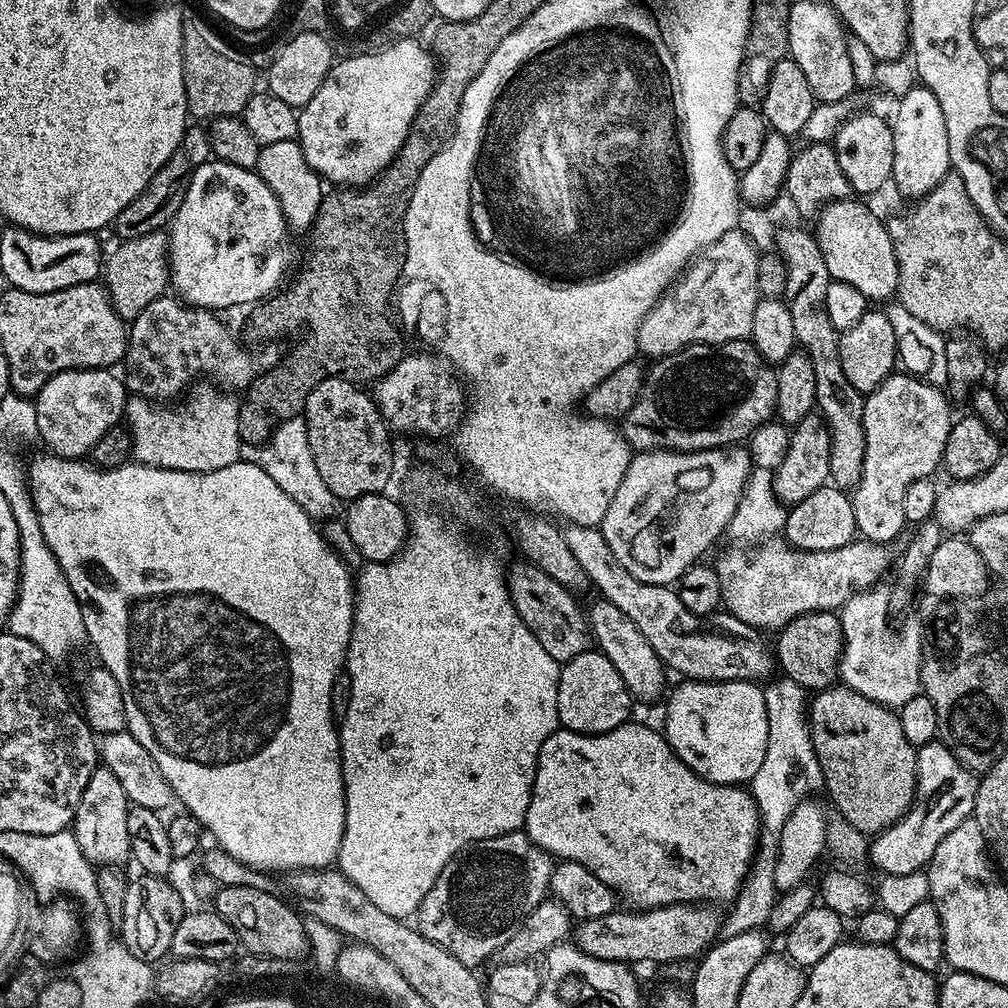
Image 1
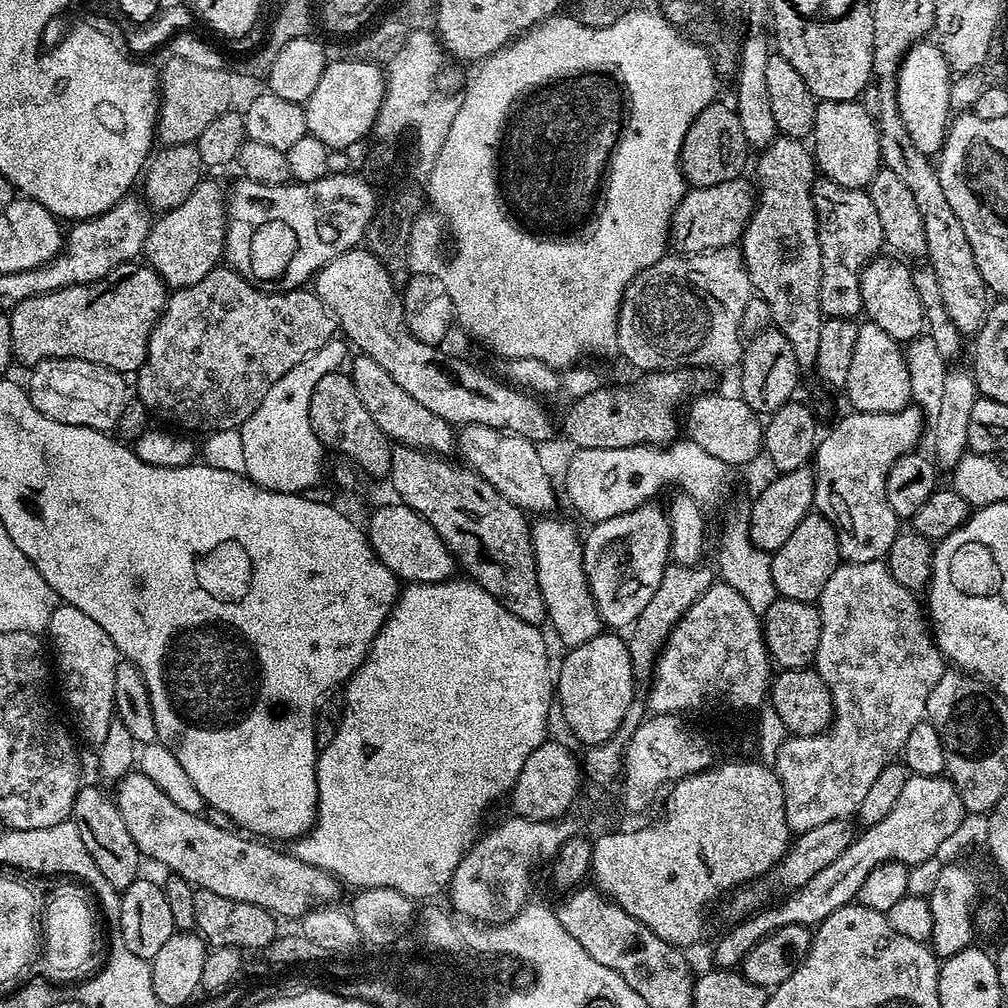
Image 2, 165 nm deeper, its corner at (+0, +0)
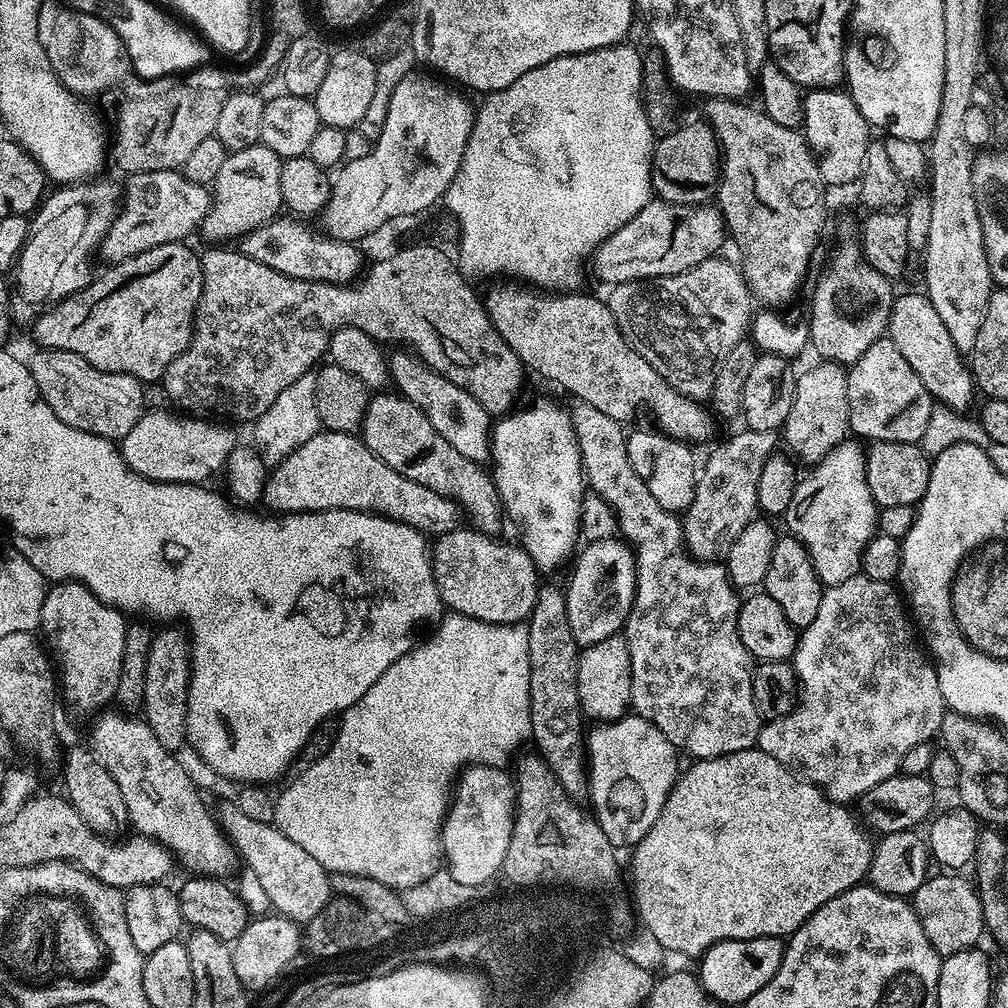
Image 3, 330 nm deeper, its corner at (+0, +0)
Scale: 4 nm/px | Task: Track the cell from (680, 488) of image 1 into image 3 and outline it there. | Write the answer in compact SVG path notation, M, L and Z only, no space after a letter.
M623 539L593 540L579 549L571 568L572 577L569 578L568 584L566 583L564 594L566 610L570 618L570 634L574 634L577 645L581 649L586 649L594 642L602 642L602 638L617 635L628 620L636 593L636 557Z

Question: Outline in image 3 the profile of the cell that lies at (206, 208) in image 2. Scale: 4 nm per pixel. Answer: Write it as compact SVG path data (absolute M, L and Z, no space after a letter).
M262 143L246 147L245 150L229 153L226 160L222 162L221 169L218 170L218 176L212 183L213 204L201 224L201 234L203 233L212 240L210 242L232 242L232 239L241 239L258 226L275 219L279 213L277 211L281 211L283 207L281 198L281 166L283 161L283 157L278 156Z

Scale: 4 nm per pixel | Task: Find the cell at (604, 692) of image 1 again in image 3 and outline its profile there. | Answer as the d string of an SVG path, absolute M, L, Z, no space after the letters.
M622 634L602 638L602 642L594 642L591 646L581 651L580 665L578 666L578 698L580 699L580 710L589 721L607 722L620 720L623 716L629 715L632 707L630 650L626 646L626 638Z

